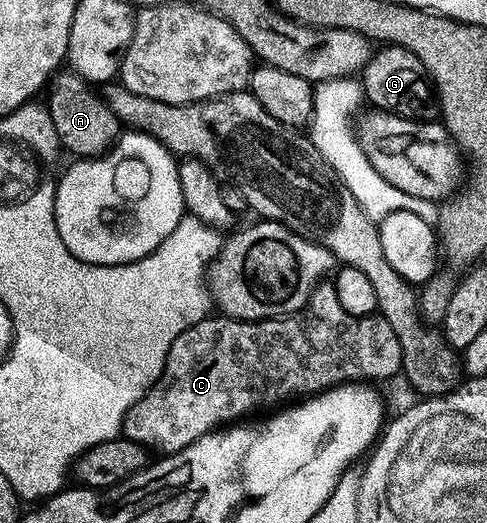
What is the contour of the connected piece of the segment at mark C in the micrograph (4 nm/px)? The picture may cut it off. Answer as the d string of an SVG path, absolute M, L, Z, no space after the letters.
M324 284L317 286L304 308L296 314L288 314L285 318L267 318L261 322L239 322L236 318L209 316L198 324L186 328L186 332L182 332L178 336L178 340L174 340L174 344L170 344L170 352L166 356L164 370L158 376L158 380L131 408L125 411L122 423L123 437L137 442L139 446L143 446L149 451L160 450L156 452L164 456L177 454L179 450L194 444L194 440L206 436L211 430L221 429L235 423L237 420L243 419L240 418L243 414L252 414L255 410L265 409L264 411L267 411L269 408L279 407L289 400L303 400L311 395L321 394L324 390L332 390L335 386L345 384L380 384L376 382L382 381L383 378L392 378L395 374L397 377L401 373L402 348L400 347L398 336L394 332L394 328L390 328L388 320L379 316L366 318L350 316L350 312L346 312L342 308L342 304L336 302L335 297L330 293L329 287L328 290L326 287L327 285Z

